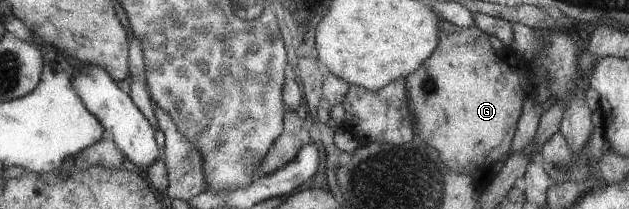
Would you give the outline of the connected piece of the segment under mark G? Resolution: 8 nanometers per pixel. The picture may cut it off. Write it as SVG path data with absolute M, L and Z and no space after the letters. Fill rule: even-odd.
M447 23L440 28L440 36L441 42L438 43L437 50L405 78L410 108L413 113L416 111L415 135L430 143L430 147L434 147L436 151L442 151L442 161L446 163L446 167L454 167L458 172L486 182L500 171L499 168L512 154L522 103L526 101L526 89L520 83L528 83L528 77L526 71L518 71L518 65L512 67L504 57L498 57L488 35L477 26L464 27Z

